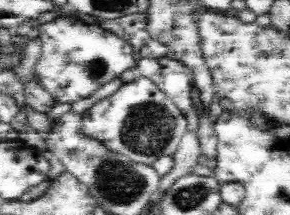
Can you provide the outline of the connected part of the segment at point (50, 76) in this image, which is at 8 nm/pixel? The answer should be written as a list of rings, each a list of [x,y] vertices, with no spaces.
[[[59,17],[51,23],[43,23],[39,29],[39,39],[43,49],[35,73],[57,103],[77,103],[87,99],[105,83],[125,75],[129,67],[135,67],[135,57],[129,41],[95,25],[85,25],[83,21]]]

